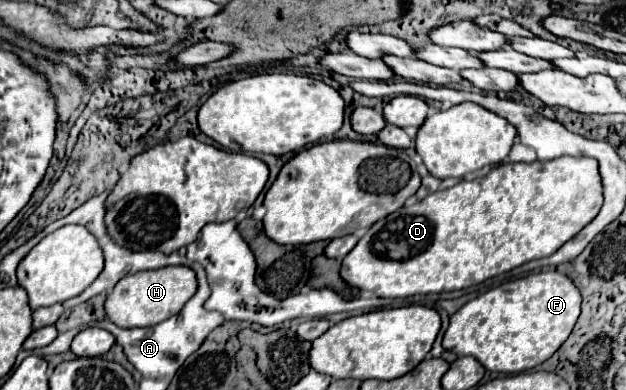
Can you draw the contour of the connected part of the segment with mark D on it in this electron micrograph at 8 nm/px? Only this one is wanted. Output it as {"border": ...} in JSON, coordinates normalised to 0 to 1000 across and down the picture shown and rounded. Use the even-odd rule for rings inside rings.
{"border":[[[898,400],[875,415],[799,421],[770,456],[738,462],[722,482],[684,497],[677,513],[645,528],[594,574],[572,626],[546,662],[543,708],[553,728],[591,744],[607,764],[738,744],[837,672],[885,651],[955,549],[958,528],[962,467],[949,405]]]}

